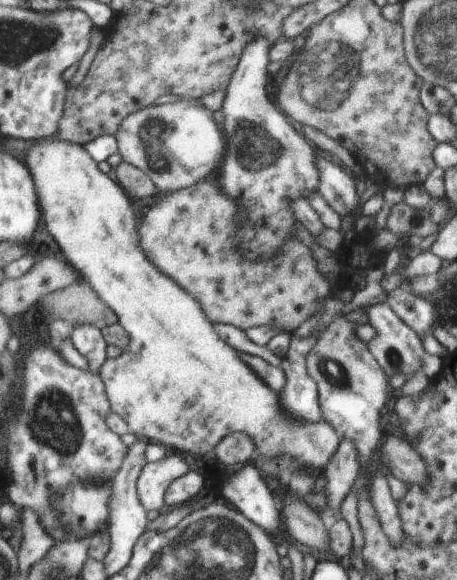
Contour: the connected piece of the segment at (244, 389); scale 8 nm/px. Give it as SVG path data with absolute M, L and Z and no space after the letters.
M62 138L56 139L55 141L47 141L43 140L41 142L34 143L32 145L29 145L27 149L24 151L26 156L26 163L27 167L29 168L29 173L34 173L35 176L35 185L37 185L37 193L39 193L39 201L42 201L42 208L43 208L43 219L45 221L45 226L47 225L47 229L51 231L51 235L55 237L55 243L57 243L57 247L62 251L66 259L81 273L81 278L85 279L95 291L99 294L99 297L117 313L119 318L119 323L125 327L125 331L131 335L131 345L129 345L129 349L125 349L124 352L120 356L117 356L116 358L109 357L107 360L107 363L103 365L103 369L101 369L100 376L103 378L103 381L106 382L106 390L107 395L110 397L110 404L111 409L116 414L119 414L124 420L126 420L127 425L129 426L129 429L131 432L133 432L135 435L140 436L141 438L145 438L149 442L159 443L163 446L171 449L177 449L177 451L185 451L185 453L196 453L197 455L207 455L207 453L210 453L211 456L215 452L215 449L217 445L219 445L220 441L223 441L229 433L235 433L239 431L239 433L249 433L249 437L255 441L255 447L256 452L259 453L260 457L295 457L295 461L299 461L299 465L303 465L303 469L317 469L317 467L321 467L322 465L325 465L327 461L330 460L330 457L334 455L334 452L338 449L338 444L341 443L341 436L339 433L325 420L321 419L319 421L315 421L315 423L311 423L311 421L295 421L294 418L289 417L287 415L286 410L283 409L282 404L282 396L279 392L273 391L265 381L261 381L261 377L257 377L257 373L254 372L254 369L251 369L250 365L247 365L246 361L243 361L242 354L238 352L238 349L235 349L235 347L231 347L219 333L217 333L217 329L213 327L214 323L211 323L209 319L207 319L207 312L202 308L201 303L197 301L194 297L191 297L190 293L187 293L187 290L184 290L182 286L178 284L178 282L173 281L173 279L170 279L167 277L167 274L164 274L162 270L158 268L150 260L150 258L147 257L147 254L145 253L144 247L142 246L142 238L140 237L139 233L139 225L137 225L137 217L135 217L135 209L131 207L131 199L129 199L129 194L126 192L126 190L123 189L123 187L119 184L119 182L116 180L115 177L110 176L109 174L106 174L100 167L99 163L95 161L95 159L92 157L92 155L89 153L89 151L85 151L83 145L79 143L70 143L69 141L65 141Z

